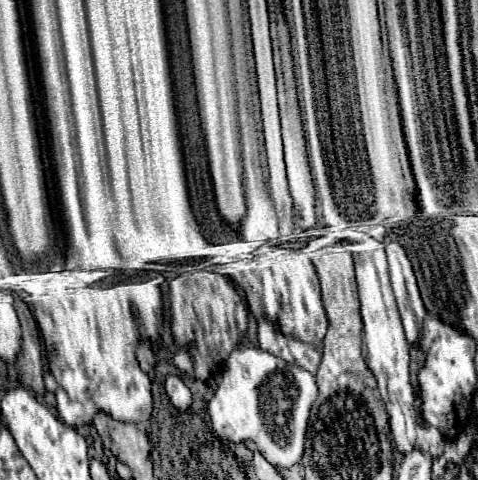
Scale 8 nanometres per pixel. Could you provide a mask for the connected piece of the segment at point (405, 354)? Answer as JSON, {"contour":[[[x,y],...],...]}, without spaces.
{"contour":[[[361,236],[351,242],[353,244],[349,250],[355,260],[361,316],[363,316],[363,326],[365,326],[363,330],[365,330],[365,344],[367,344],[367,366],[379,384],[379,392],[385,402],[385,410],[389,414],[391,446],[395,452],[401,452],[401,454],[409,454],[413,450],[425,450],[425,454],[439,458],[445,452],[445,438],[439,434],[439,430],[425,428],[417,422],[415,396],[413,396],[413,386],[409,382],[409,360],[411,360],[409,344],[405,340],[399,310],[397,310],[395,296],[389,282],[385,248],[381,242],[369,236]]]}

